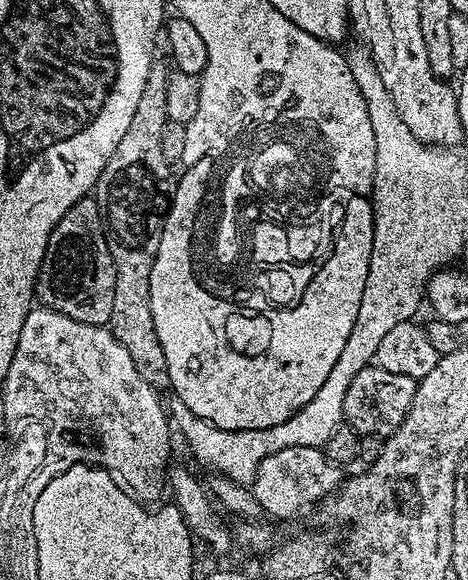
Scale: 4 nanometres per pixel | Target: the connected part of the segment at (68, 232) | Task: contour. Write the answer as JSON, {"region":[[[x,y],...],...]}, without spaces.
{"region":[[[95,195],[84,196],[54,226],[50,234],[50,242],[46,246],[46,254],[42,258],[42,266],[38,270],[36,279],[35,299],[41,305],[66,318],[74,318],[74,322],[86,322],[87,324],[108,324],[110,314],[114,310],[114,262],[112,252],[108,249],[108,243],[104,237],[104,222],[100,219],[100,207]]]}

